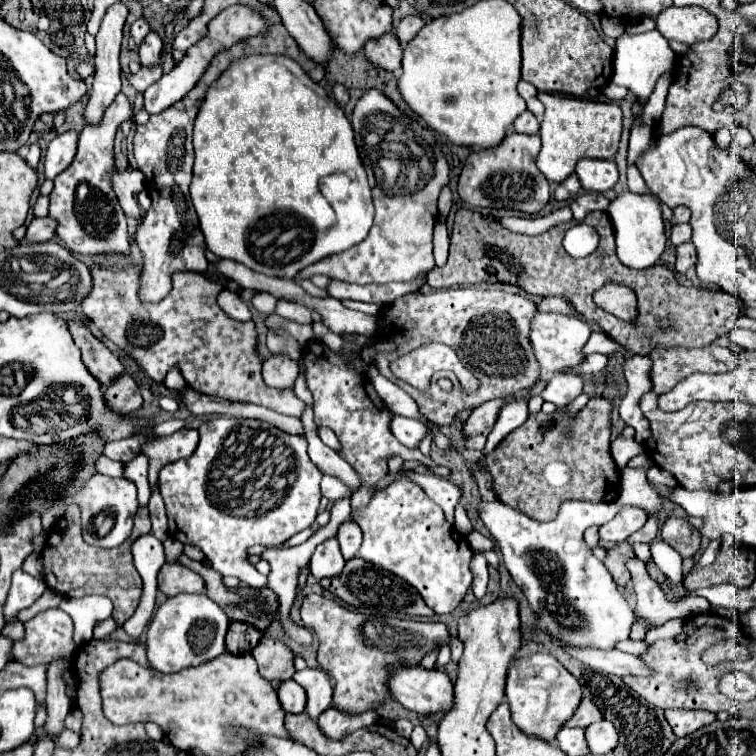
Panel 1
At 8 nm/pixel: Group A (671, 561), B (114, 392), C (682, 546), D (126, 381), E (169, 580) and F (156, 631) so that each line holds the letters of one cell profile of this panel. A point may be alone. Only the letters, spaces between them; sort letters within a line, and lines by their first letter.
A
B D
C
E
F

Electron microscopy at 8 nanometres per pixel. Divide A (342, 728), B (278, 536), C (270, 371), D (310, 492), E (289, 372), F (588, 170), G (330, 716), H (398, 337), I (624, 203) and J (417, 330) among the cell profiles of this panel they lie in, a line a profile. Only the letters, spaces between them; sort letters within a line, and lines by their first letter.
A G
B D
C E
F
H J
I

